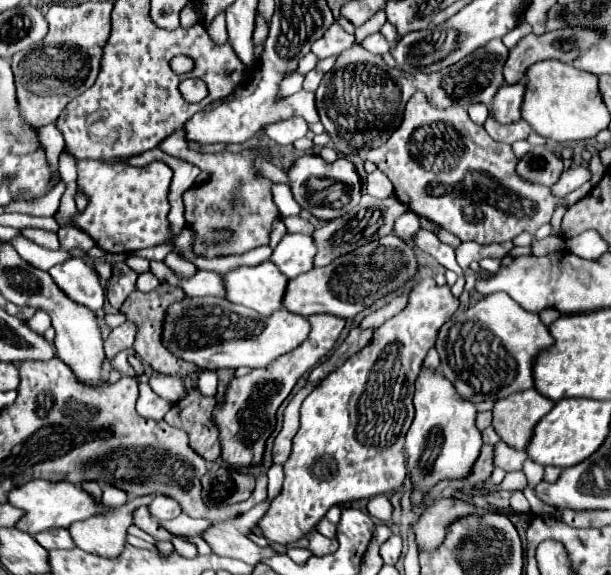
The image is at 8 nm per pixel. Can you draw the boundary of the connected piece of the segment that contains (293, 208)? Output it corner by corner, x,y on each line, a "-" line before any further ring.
273,183
273,201
275,201
281,217
299,215
299,211
301,211
301,207
299,207
297,201
293,199
289,187
283,185
283,183

